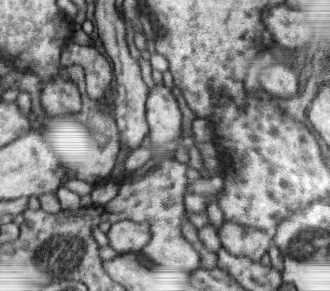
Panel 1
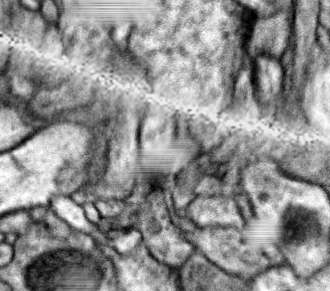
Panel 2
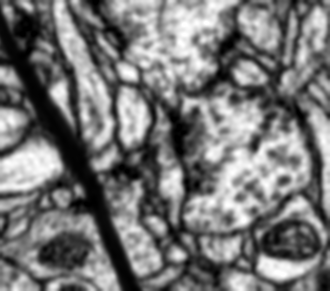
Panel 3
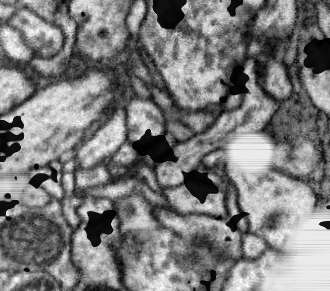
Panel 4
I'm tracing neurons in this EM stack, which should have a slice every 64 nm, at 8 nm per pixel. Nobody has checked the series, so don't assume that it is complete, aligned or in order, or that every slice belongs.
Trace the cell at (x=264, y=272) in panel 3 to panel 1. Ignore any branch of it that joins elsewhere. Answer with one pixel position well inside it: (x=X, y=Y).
(x=316, y=249)

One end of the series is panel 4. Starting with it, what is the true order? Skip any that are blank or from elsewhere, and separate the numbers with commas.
4, 2, 1, 3

